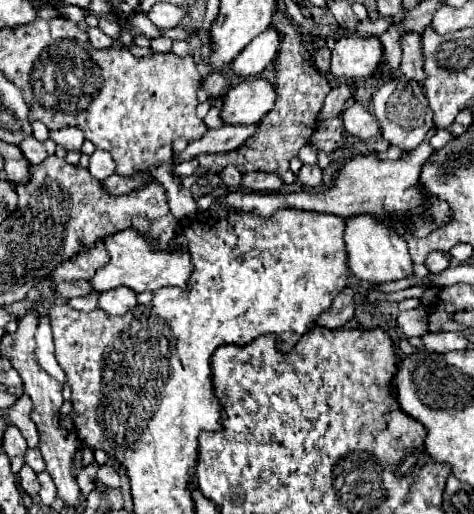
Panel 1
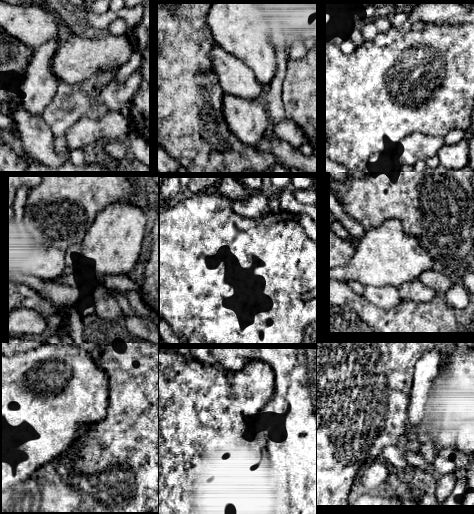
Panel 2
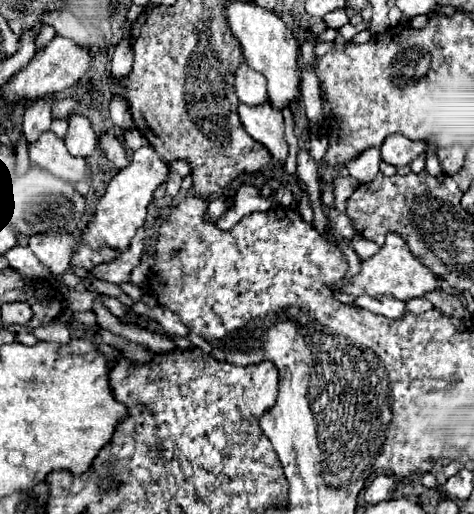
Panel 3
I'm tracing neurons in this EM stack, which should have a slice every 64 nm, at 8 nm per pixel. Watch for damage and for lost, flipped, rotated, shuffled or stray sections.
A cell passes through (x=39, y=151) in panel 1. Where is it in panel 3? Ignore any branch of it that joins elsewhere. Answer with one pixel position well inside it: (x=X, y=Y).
(x=452, y=160)

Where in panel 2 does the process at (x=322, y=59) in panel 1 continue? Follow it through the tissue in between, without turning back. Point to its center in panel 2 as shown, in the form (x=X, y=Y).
(x=116, y=98)

